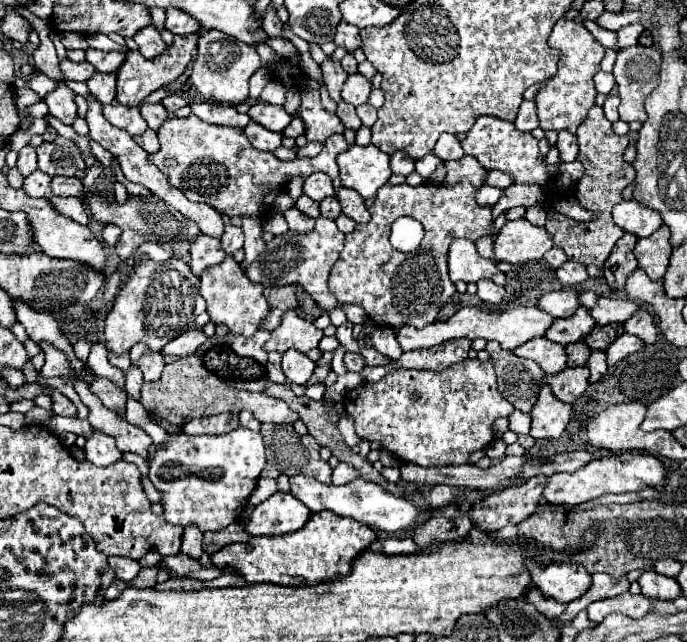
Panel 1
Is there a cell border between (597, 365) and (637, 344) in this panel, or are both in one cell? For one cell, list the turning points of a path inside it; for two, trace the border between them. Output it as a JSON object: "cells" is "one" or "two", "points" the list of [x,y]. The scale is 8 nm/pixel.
{"cells":"two","points":[[606,351],[606,363],[609,366]]}

